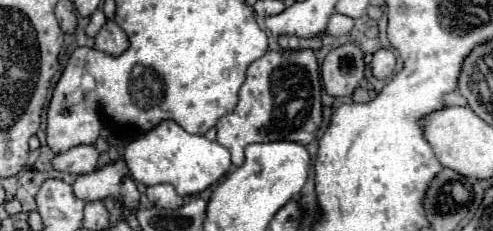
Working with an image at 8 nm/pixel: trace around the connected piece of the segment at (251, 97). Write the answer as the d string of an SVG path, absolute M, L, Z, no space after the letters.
M268 51L256 59L240 87L240 101L234 113L224 115L218 129L218 143L230 151L230 169L244 163L244 149L250 143L266 141L294 141L308 145L316 139L316 131L322 123L320 103L320 79L314 51Z

